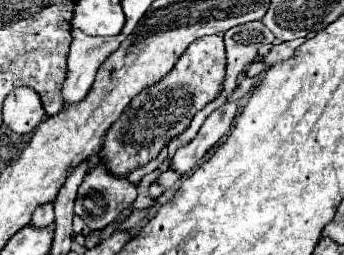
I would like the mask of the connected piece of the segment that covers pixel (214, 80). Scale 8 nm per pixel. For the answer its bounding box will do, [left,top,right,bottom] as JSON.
[101,36,225,176]

